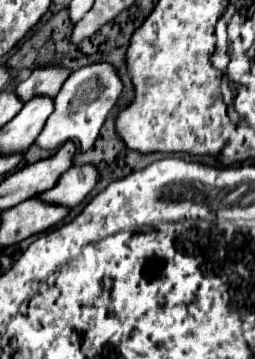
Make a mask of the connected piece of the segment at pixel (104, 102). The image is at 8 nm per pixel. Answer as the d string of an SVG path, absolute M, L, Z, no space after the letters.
M91 64L77 72L73 72L61 86L59 94L53 98L53 112L49 114L41 134L35 140L35 146L43 150L57 150L65 142L73 142L79 152L89 150L95 144L95 138L115 106L117 98L121 96L123 84L111 64Z

